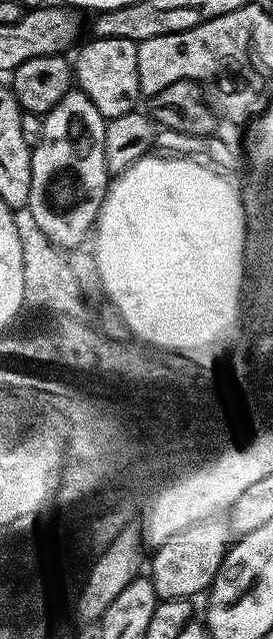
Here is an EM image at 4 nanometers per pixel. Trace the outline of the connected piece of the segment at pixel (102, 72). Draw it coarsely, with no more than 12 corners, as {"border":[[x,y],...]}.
{"border":[[90,38],[72,60],[80,91],[107,120],[140,100],[138,44]]}

